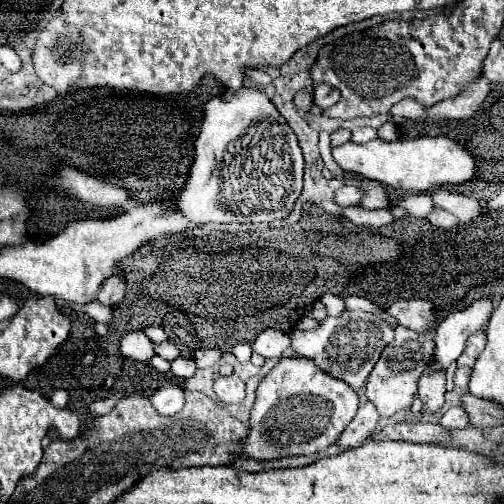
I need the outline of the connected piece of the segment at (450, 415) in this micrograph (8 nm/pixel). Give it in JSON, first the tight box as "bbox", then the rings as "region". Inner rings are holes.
{"bbox":[441,405,469,429],"region":[[[459,405],[459,407],[451,407],[451,409],[443,415],[441,425],[443,425],[445,429],[461,429],[461,427],[467,427],[467,425],[469,425],[469,415],[467,415],[465,407],[463,407],[463,409],[461,409],[461,405]]]}

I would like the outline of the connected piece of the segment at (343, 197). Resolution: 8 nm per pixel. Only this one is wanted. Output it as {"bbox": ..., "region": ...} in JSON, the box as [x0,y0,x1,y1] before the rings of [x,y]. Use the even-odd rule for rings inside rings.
{"bbox":[337,187,363,205],"region":[[[343,187],[337,193],[337,203],[341,203],[341,205],[353,205],[359,199],[363,199],[363,191],[359,187]]]}

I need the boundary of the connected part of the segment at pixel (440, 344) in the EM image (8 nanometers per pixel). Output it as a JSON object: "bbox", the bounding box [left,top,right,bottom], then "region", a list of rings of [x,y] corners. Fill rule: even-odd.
{"bbox":[433,297,493,369],"region":[[[481,297],[469,307],[453,311],[439,323],[433,351],[439,369],[447,369],[463,353],[467,339],[487,323],[493,305],[493,297]]]}

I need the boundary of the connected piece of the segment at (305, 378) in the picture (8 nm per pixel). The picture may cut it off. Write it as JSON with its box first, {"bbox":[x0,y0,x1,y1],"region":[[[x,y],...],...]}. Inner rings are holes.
{"bbox":[239,359,359,461],"region":[[[279,359],[257,389],[249,423],[251,433],[239,453],[243,453],[243,457],[267,461],[323,451],[339,439],[341,431],[357,413],[357,407],[359,397],[351,385],[319,369],[313,359]]]}

